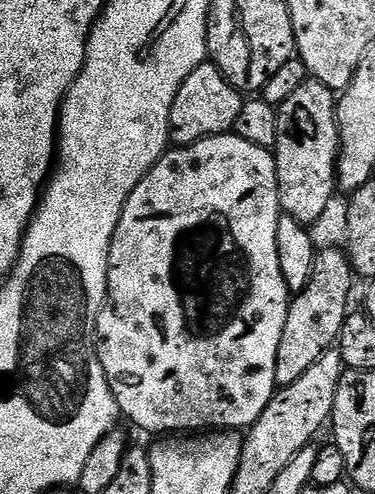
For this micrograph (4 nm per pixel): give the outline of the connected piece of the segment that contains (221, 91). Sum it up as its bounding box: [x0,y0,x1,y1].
[168,63,245,146]

